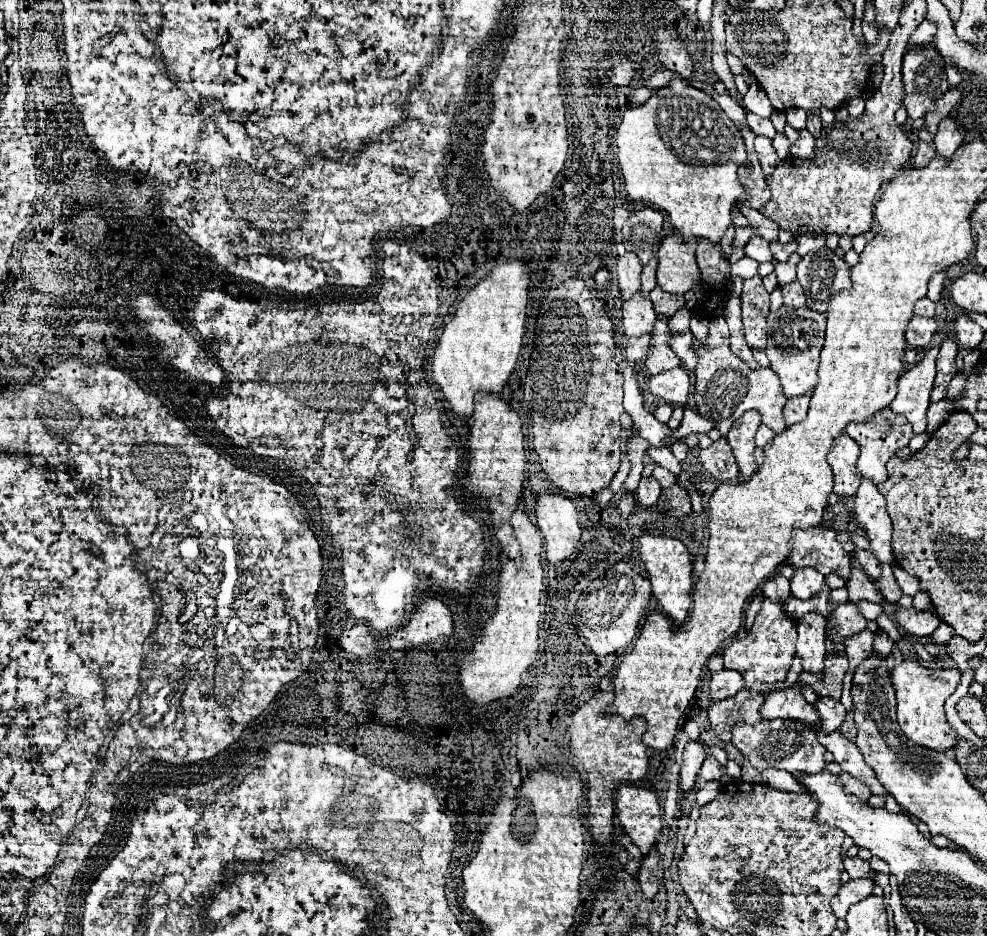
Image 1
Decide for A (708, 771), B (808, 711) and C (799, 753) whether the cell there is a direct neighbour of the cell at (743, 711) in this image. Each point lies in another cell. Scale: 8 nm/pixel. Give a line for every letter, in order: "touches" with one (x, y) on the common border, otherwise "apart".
A: apart
B: touches (762, 706)
C: touches (742, 723)

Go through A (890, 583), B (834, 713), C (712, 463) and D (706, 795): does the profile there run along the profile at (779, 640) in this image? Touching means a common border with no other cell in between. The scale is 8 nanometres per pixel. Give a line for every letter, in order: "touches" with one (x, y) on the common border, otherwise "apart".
A: apart
B: apart
C: apart
D: apart

